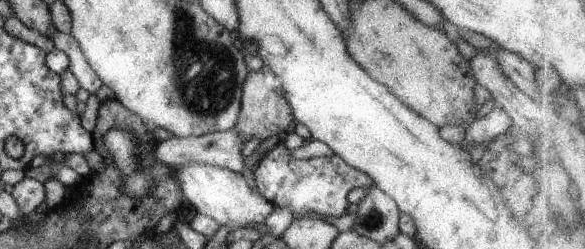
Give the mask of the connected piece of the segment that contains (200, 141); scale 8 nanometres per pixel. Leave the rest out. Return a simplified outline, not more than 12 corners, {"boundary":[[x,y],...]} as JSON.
{"boundary":[[231,128],[160,141],[174,169],[189,162],[242,173],[244,137]]}

